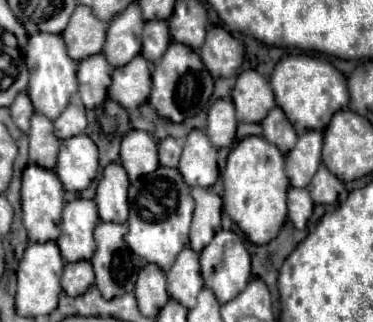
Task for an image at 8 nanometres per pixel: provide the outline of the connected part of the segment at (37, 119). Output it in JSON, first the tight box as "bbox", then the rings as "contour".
{"bbox":[29,114,59,168],"contour":[[[33,114],[29,130],[29,158],[43,168],[55,168],[59,138],[55,138],[53,122],[41,114]]]}

